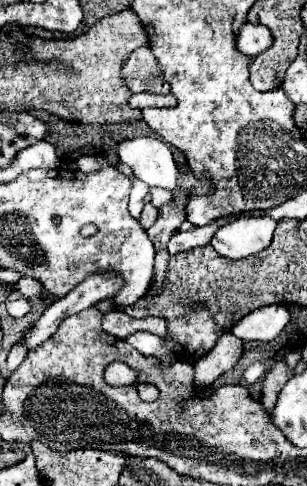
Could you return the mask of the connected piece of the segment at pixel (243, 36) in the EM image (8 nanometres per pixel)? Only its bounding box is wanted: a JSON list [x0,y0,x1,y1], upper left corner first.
[236,22,272,56]

